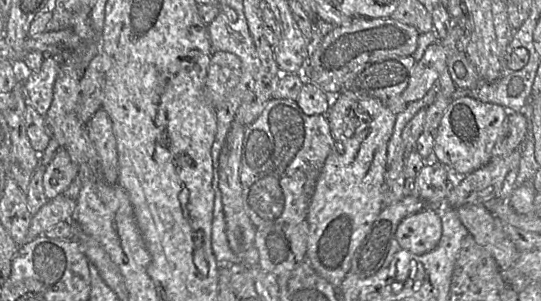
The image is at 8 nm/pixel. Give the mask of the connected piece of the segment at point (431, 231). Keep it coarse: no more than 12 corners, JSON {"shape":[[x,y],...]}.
{"shape":[[427,206],[405,217],[395,232],[415,255],[434,250],[440,211]]}

